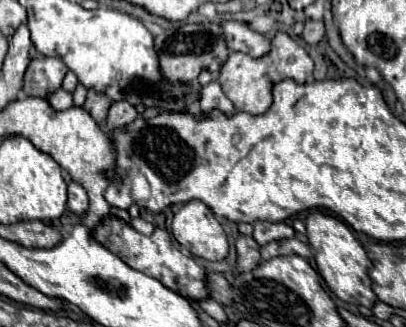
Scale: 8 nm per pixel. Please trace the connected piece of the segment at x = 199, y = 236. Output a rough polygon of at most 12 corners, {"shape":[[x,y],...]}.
{"shape":[[203,201],[185,203],[171,233],[195,257],[223,261],[227,235]]}

